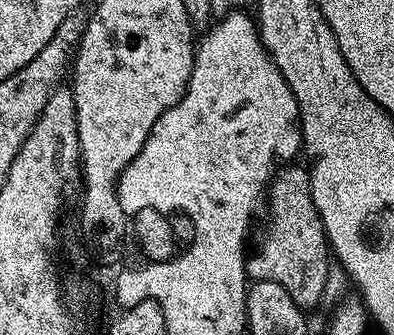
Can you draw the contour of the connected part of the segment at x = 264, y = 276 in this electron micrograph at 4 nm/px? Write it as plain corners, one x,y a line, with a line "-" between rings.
288,163
273,172
266,190
266,205
268,201
268,218
264,221
264,234
256,245
256,250
251,250
246,261
249,278
252,281
269,281
278,283
288,294
298,308
311,311
315,305
319,306
323,299
326,286
327,269
330,262
328,240
324,234
322,221
314,207
312,188
308,178
308,170
303,164

